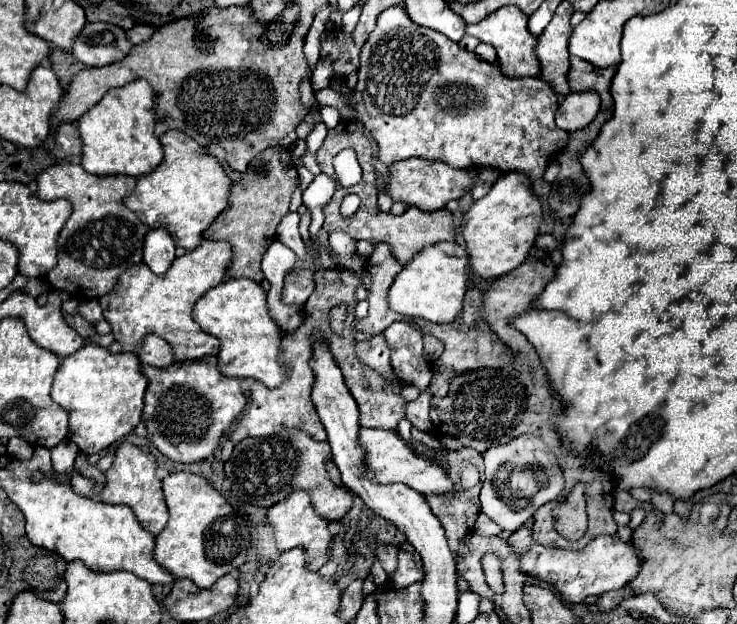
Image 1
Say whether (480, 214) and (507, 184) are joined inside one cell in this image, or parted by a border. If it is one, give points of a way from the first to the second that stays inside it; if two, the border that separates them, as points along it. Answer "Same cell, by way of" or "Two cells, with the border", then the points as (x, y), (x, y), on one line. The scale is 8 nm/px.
Same cell, by way of (492, 200)

